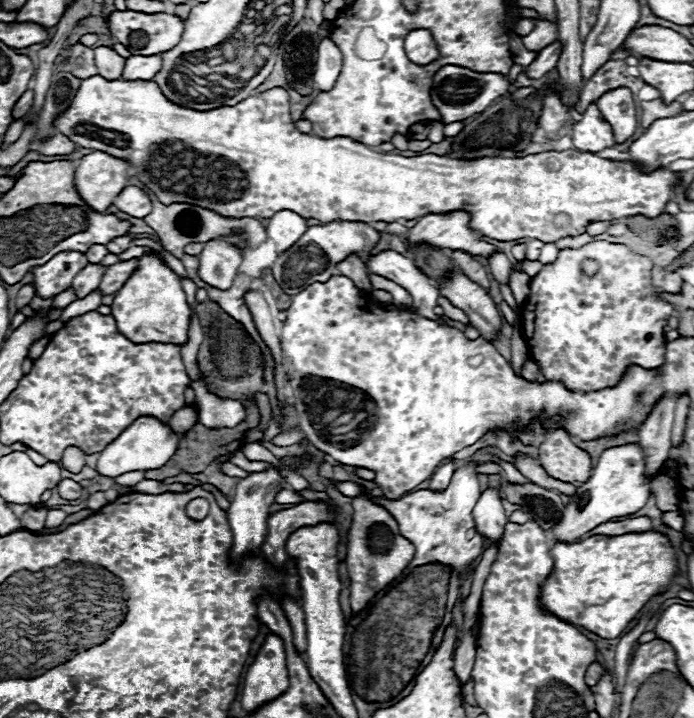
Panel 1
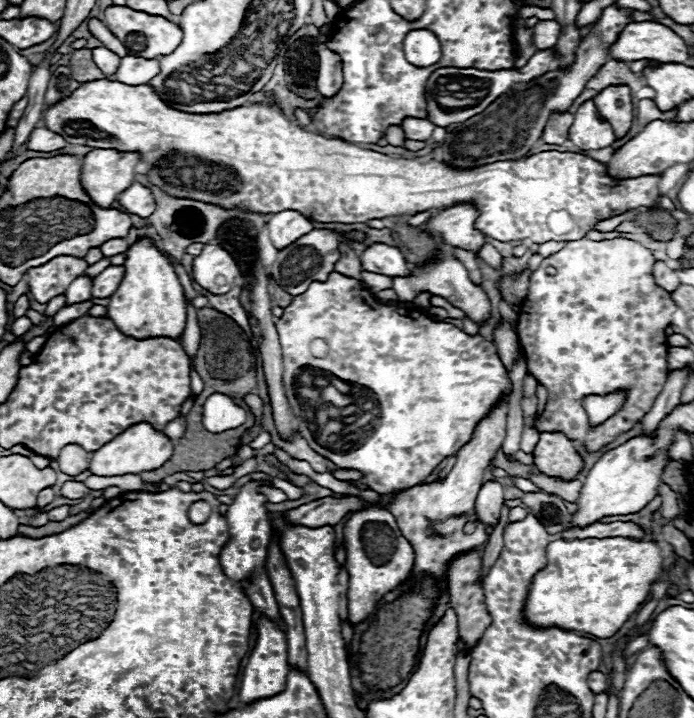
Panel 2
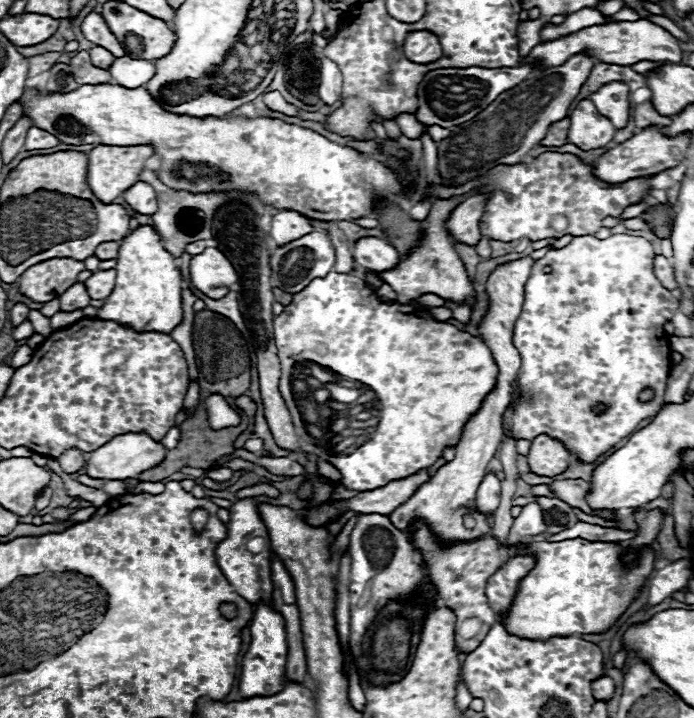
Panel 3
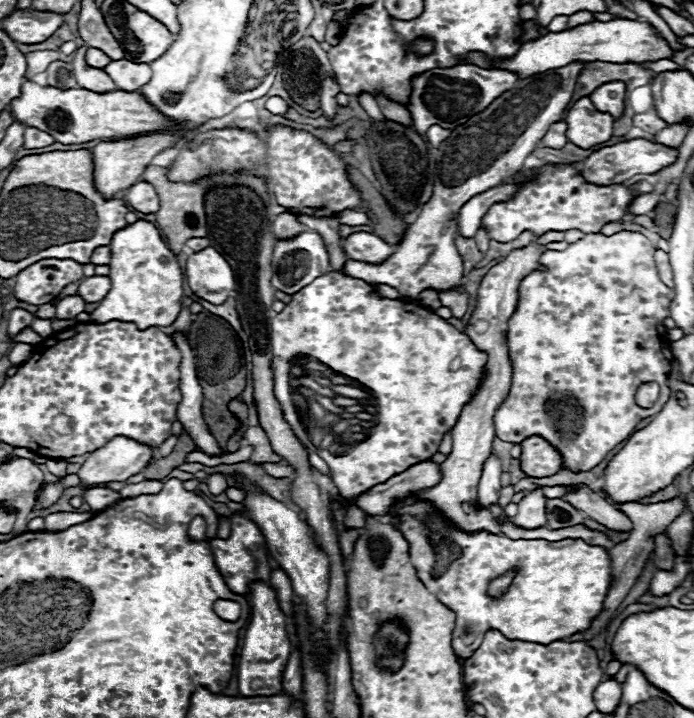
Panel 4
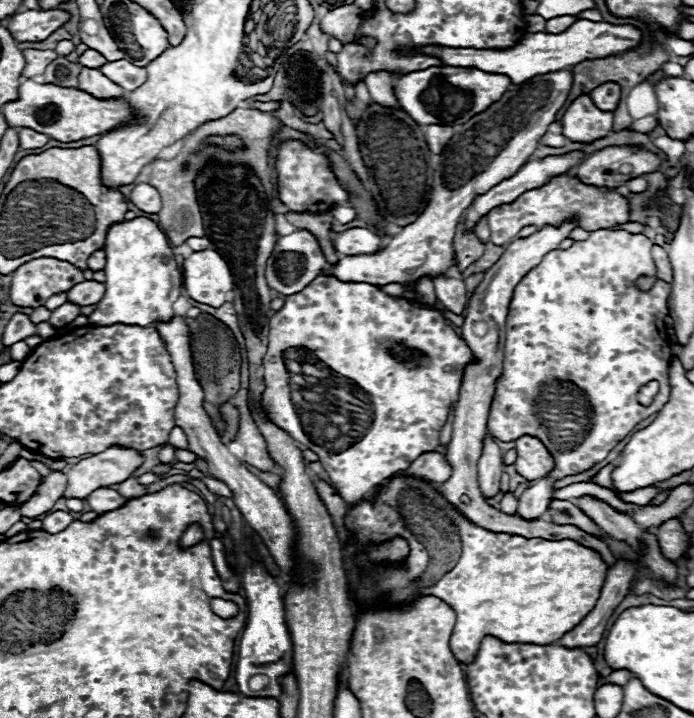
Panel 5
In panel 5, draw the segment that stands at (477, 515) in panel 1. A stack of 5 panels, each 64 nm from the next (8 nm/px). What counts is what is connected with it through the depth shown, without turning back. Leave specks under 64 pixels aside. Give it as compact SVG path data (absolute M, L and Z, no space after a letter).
M486 436L484 440L484 452L478 460L478 482L480 492L484 498L492 498L500 490L500 476L502 476L502 452L494 444L492 436Z

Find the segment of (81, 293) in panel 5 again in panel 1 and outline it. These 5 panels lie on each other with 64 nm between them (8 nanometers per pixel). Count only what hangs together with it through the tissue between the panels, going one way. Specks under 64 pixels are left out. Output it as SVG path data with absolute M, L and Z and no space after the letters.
M130 258L126 262L118 262L118 264L112 264L108 270L106 270L106 276L102 278L102 284L98 286L104 294L114 294L118 292L126 280L134 274L134 270L138 268L138 258Z

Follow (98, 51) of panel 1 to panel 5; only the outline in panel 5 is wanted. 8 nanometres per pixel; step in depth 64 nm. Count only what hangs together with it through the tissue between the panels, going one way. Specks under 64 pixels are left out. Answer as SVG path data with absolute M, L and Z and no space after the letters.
M88 48L88 50L78 58L78 62L80 62L82 66L88 66L88 68L100 68L100 66L104 66L108 60L106 60L98 50Z

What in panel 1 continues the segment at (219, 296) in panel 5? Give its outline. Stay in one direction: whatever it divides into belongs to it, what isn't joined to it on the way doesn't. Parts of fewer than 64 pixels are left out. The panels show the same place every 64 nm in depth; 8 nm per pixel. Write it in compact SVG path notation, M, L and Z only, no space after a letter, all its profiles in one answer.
M208 240L204 244L204 250L198 254L200 260L200 278L216 288L230 288L232 280L238 272L238 266L242 262L242 252L238 246L226 242L226 240Z

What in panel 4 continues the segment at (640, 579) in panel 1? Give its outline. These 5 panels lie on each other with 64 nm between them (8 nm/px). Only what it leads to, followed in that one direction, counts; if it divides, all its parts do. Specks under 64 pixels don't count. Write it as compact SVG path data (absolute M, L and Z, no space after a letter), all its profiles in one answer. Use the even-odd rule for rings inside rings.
M412 497L414 503L402 507L401 503L393 506L390 514L400 514L400 526L398 530L406 536L410 544L410 556L414 560L414 566L418 568L418 578L424 582L424 586L434 592L442 604L446 604L450 610L456 612L456 630L454 630L454 652L460 658L468 658L482 642L482 636L488 630L498 628L506 638L510 640L526 640L526 642L538 642L538 644L550 644L554 640L562 640L572 636L574 632L584 632L592 626L592 620L602 612L604 608L604 598L612 586L612 558L606 548L602 546L590 546L584 540L560 540L560 542L548 542L548 540L510 540L504 536L494 536L490 532L476 532L476 534L464 534L460 530L446 530L446 540L436 540L436 531L444 531L444 528L434 528L424 522L424 515L433 509L431 502L424 502L418 497ZM437 544L440 544L438 558L442 558L442 550L446 554L456 554L452 558L452 564L446 568L446 572L441 576L434 576L433 570L437 564ZM518 566L520 572L514 578L512 586L500 600L492 600L486 590L490 580L498 578L502 572ZM466 626L476 626L478 638L472 644L466 644L460 640L460 634Z

